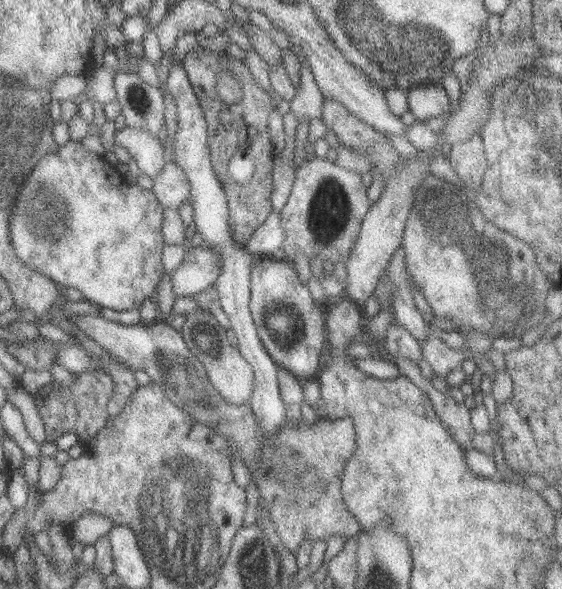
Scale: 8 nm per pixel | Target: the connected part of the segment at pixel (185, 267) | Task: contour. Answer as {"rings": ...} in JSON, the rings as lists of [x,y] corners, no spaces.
{"rings":[[[204,245],[189,247],[182,260],[174,271],[168,273],[174,299],[192,299],[213,286],[220,272],[220,258],[212,248]]]}

